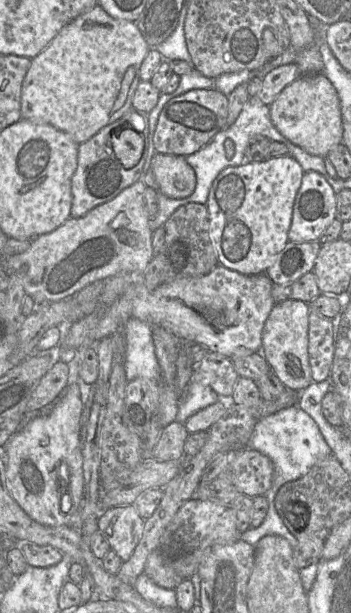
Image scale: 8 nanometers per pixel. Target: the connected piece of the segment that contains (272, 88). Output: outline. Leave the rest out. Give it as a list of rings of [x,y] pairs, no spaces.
[[[295,63],[279,66],[263,76],[262,88],[255,97],[263,104],[269,106],[286,86],[302,75]]]

